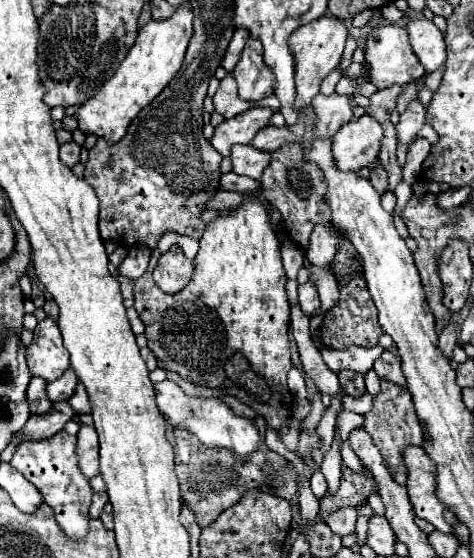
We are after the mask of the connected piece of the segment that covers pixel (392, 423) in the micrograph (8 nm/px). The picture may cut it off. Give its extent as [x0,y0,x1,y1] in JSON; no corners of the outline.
[361,379,423,485]

